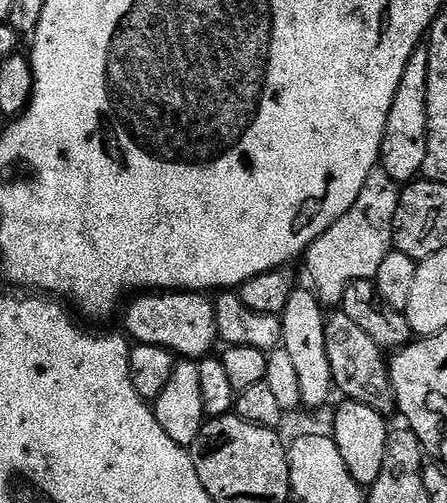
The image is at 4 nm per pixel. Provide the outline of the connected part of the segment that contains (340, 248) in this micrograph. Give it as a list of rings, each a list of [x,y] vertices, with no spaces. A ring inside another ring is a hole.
[[[375,169],[365,180],[365,188],[361,188],[361,196],[357,196],[357,204],[337,220],[308,248],[306,257],[311,258],[311,266],[319,270],[318,297],[322,305],[335,308],[345,296],[345,288],[354,282],[366,282],[374,279],[377,268],[381,268],[381,260],[392,249],[391,225],[397,212],[400,183],[394,182],[384,170]]]

